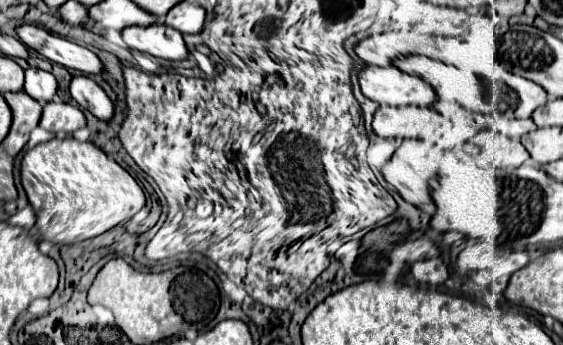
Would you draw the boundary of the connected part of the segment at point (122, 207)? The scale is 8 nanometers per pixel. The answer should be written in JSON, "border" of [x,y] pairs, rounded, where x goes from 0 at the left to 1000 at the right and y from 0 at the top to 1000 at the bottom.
{"border":[[[94,400],[44,441],[37,533],[62,614],[62,655],[76,696],[137,707],[226,643],[258,597],[258,562],[236,510],[165,412]]]}

